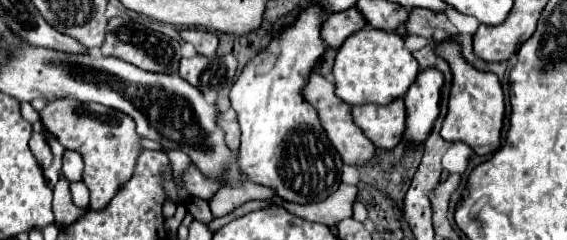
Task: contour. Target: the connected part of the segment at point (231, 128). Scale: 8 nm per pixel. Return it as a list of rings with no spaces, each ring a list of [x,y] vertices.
[[[219,115],[219,125],[221,125],[221,129],[225,131],[225,141],[227,141],[227,145],[233,149],[233,151],[237,151],[239,149],[239,137],[241,137],[241,129],[239,129],[239,125],[237,125],[237,121],[225,121],[221,115]]]

